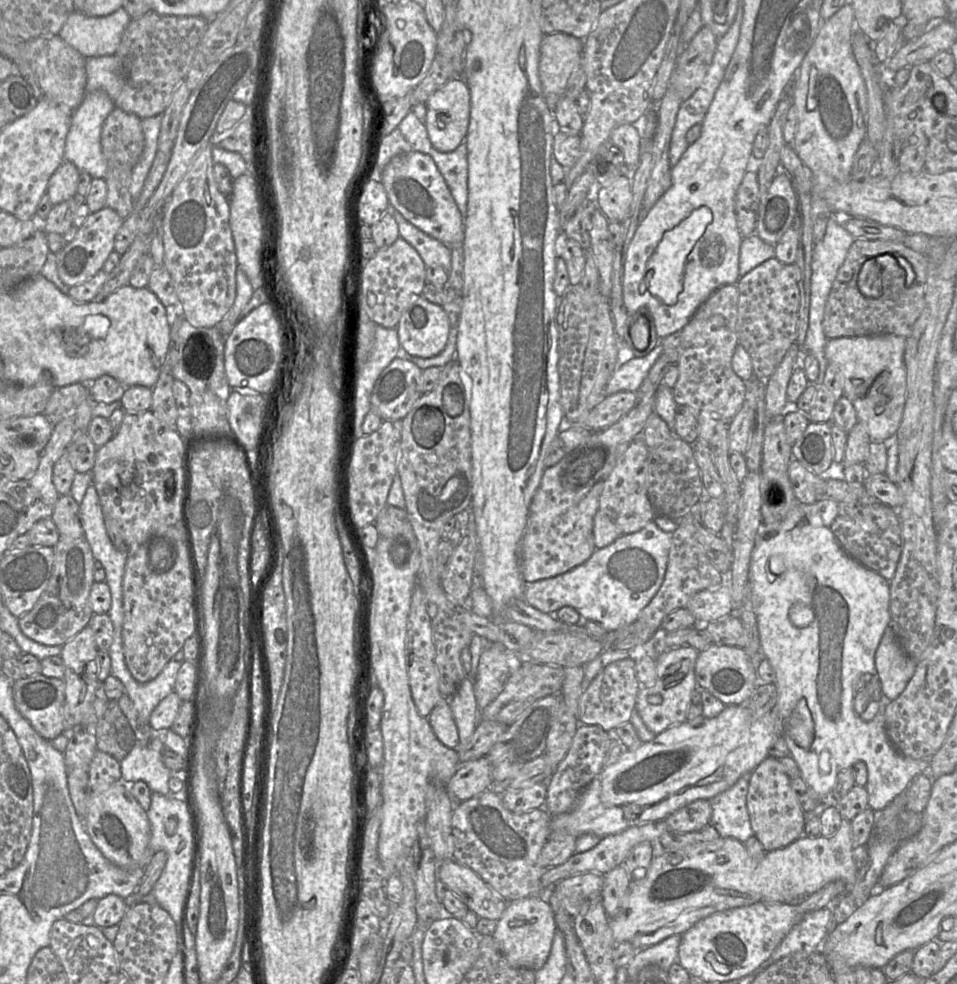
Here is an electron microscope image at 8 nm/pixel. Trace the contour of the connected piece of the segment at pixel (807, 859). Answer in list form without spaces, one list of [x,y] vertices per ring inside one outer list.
[[[842,819],[840,828],[833,836],[819,835],[810,838],[804,834],[786,847],[766,852],[760,860],[752,858],[744,843],[734,838],[719,837],[710,842],[664,849],[664,854],[653,858],[645,877],[630,882],[619,912],[610,919],[616,944],[630,942],[636,950],[645,949],[672,935],[684,934],[697,922],[716,912],[762,901],[797,903],[834,881],[844,882],[847,893],[847,889],[854,885],[858,874],[857,851],[851,838],[851,821],[846,819]]]

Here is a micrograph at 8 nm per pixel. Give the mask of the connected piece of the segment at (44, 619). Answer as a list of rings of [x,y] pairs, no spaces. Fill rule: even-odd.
[[[60,538],[54,547],[51,577],[34,607],[18,618],[21,631],[30,639],[49,646],[63,646],[77,635],[94,614],[89,593],[94,583],[94,557],[85,538]]]

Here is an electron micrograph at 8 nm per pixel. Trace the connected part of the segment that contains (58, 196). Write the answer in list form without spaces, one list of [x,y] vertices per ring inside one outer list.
[[[64,162],[49,179],[47,193],[53,205],[64,202],[77,195],[79,169],[71,162]]]

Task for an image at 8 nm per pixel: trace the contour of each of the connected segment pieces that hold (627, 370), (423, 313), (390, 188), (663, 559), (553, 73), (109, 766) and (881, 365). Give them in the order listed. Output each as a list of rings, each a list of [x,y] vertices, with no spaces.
[[[660,341],[646,356],[634,357],[614,370],[605,387],[605,397],[622,391],[637,392],[662,352]]]
[[[420,296],[397,325],[399,343],[412,356],[430,358],[445,348],[451,324],[442,306]]]
[[[411,151],[393,157],[381,174],[390,205],[405,219],[447,246],[463,245],[464,219],[433,158],[425,153]]]
[[[650,521],[641,530],[622,534],[610,545],[596,548],[581,565],[551,578],[526,583],[523,598],[535,609],[554,616],[560,608],[571,606],[582,620],[596,621],[607,632],[632,624],[663,583],[671,536]]]
[[[566,33],[544,35],[540,45],[539,78],[548,107],[553,111],[559,99],[566,94],[568,79],[581,64],[584,40]]]
[[[97,750],[92,761],[90,762],[88,774],[92,791],[104,791],[108,789],[114,782],[122,780],[120,761],[108,753]]]
[[[894,334],[832,338],[825,345],[828,363],[834,364],[843,378],[843,395],[854,406],[858,421],[866,427],[871,441],[891,442],[899,428],[906,402],[905,347],[906,338]]]

